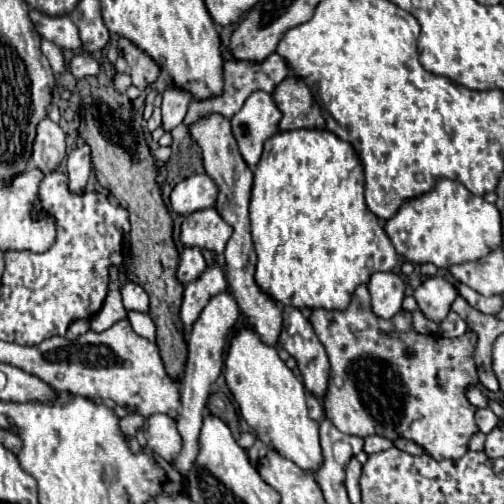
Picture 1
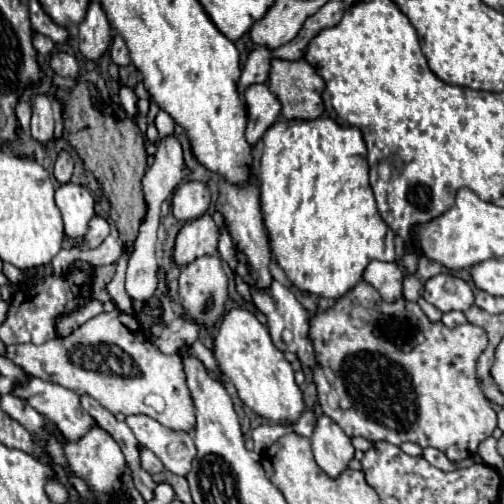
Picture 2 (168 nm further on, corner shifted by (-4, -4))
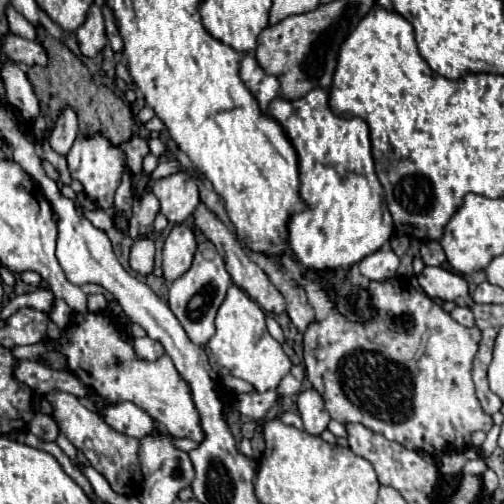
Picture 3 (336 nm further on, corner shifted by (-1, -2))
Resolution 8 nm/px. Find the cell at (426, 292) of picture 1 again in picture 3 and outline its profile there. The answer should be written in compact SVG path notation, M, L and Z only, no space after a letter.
M425 266L423 272L417 276L421 288L425 290L427 296L447 300L447 302L457 302L459 306L467 306L469 302L469 292L467 292L467 282L457 276L455 272L449 272L445 268L435 268L435 266Z

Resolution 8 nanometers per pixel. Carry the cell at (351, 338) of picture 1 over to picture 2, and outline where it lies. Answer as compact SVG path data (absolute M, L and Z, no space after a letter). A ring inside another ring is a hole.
M360 282L346 296L324 312L310 318L310 340L316 350L318 366L314 382L322 412L330 416L350 438L362 436L372 442L414 442L422 448L432 446L448 456L452 462L472 458L482 440L492 436L496 428L496 412L490 400L480 390L476 378L476 362L484 352L488 338L480 326L464 324L454 330L442 322L432 324L418 304L404 298L396 304L384 304L380 294L368 284ZM328 376L334 376L330 384Z

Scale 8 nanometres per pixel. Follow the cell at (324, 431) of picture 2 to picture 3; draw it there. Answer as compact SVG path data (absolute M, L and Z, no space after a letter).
M309 388L297 396L297 408L299 408L299 414L303 418L305 430L309 434L319 436L327 428L329 414L323 408L323 398L315 388Z

